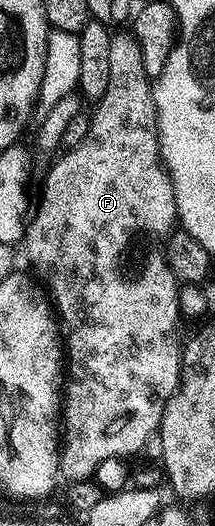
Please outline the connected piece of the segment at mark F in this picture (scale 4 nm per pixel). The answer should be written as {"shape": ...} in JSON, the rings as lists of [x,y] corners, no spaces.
{"shape":[[[112,34],[111,40],[109,41],[109,86],[105,88],[105,97],[101,97],[97,100],[94,107],[95,112],[90,112],[89,115],[91,120],[91,132],[87,134],[85,141],[81,141],[76,147],[66,148],[66,150],[62,152],[64,155],[48,169],[47,188],[44,189],[43,196],[39,199],[39,208],[37,208],[37,206],[34,208],[33,214],[30,216],[29,222],[26,224],[25,234],[25,244],[27,243],[27,259],[33,266],[35,266],[36,272],[34,271],[34,274],[45,284],[46,290],[49,292],[50,298],[53,300],[54,306],[57,308],[58,318],[61,320],[62,326],[65,328],[65,371],[69,378],[65,383],[65,402],[61,407],[61,450],[59,452],[59,473],[64,480],[67,478],[67,481],[70,481],[71,483],[81,483],[90,480],[92,476],[94,476],[97,465],[101,465],[101,461],[123,459],[124,457],[128,457],[127,455],[139,455],[140,452],[142,452],[144,445],[149,443],[149,435],[159,429],[159,422],[161,421],[163,410],[169,401],[169,397],[179,387],[179,368],[181,366],[181,343],[178,343],[178,341],[175,340],[175,326],[178,325],[179,319],[181,320],[181,308],[179,305],[181,291],[177,286],[175,274],[173,274],[173,272],[167,267],[167,257],[165,254],[165,237],[170,235],[177,227],[175,190],[171,184],[171,179],[167,176],[167,168],[163,166],[159,158],[159,126],[157,125],[157,109],[155,108],[153,79],[152,76],[145,73],[145,65],[141,61],[141,45],[137,45],[134,34]]]}

